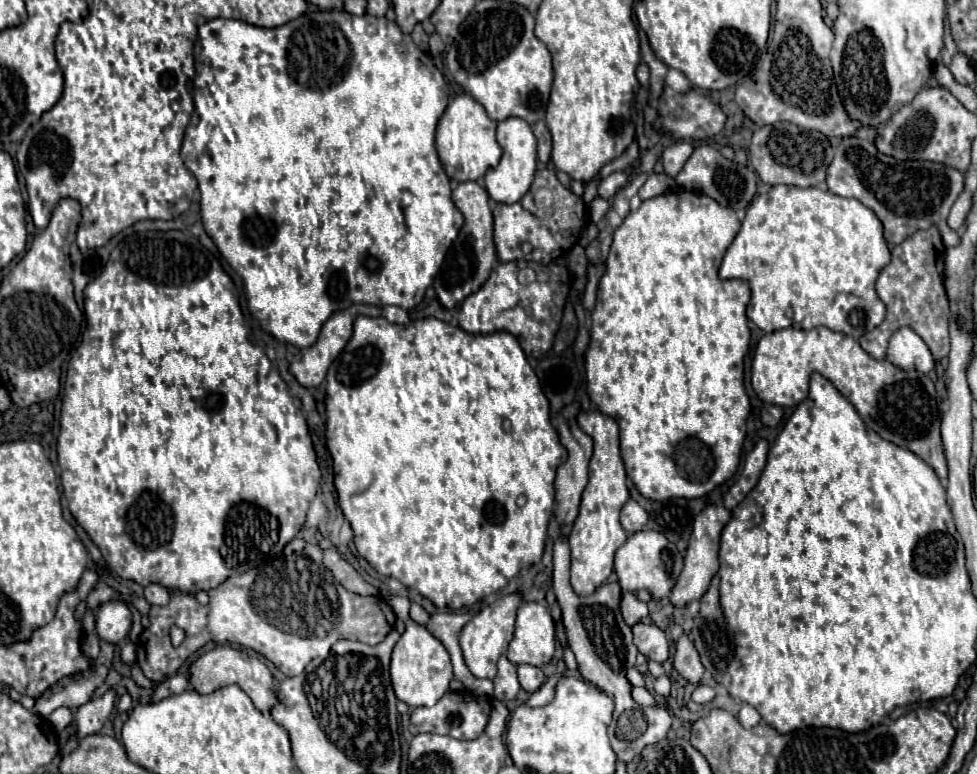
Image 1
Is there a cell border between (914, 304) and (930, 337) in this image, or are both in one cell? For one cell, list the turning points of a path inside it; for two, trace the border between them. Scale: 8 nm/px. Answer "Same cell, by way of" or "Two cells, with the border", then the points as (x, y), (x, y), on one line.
Same cell, by way of (920, 321)

